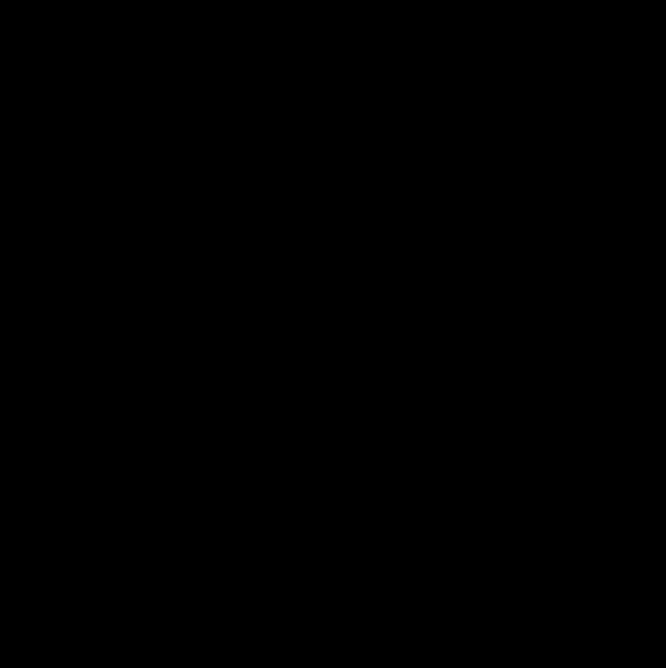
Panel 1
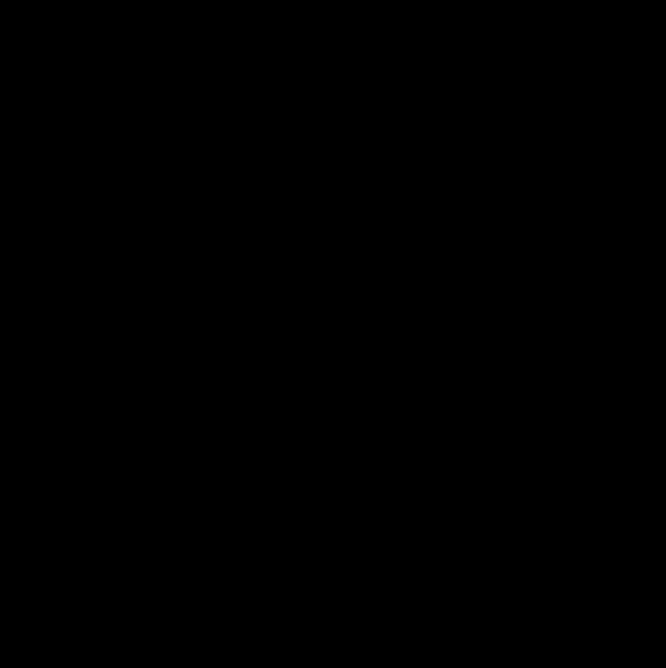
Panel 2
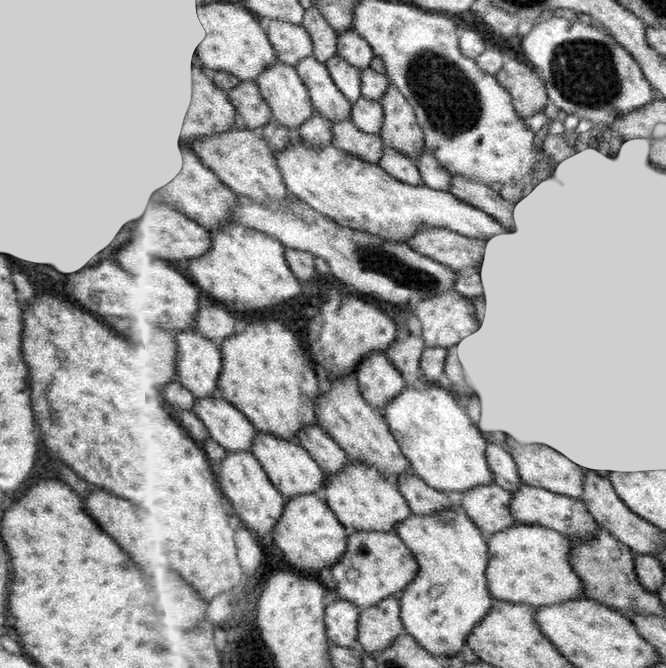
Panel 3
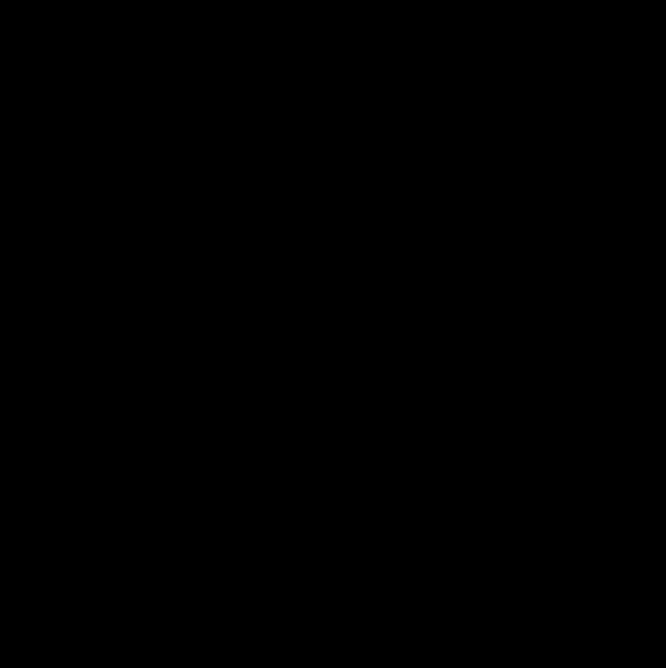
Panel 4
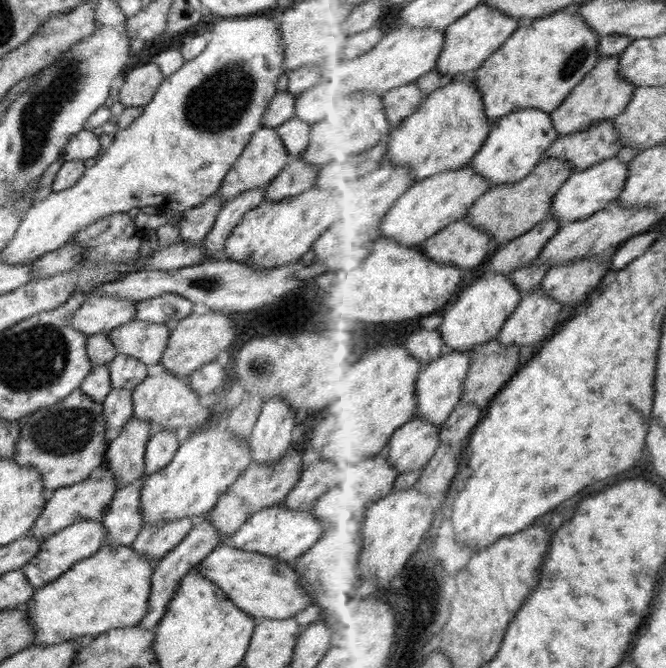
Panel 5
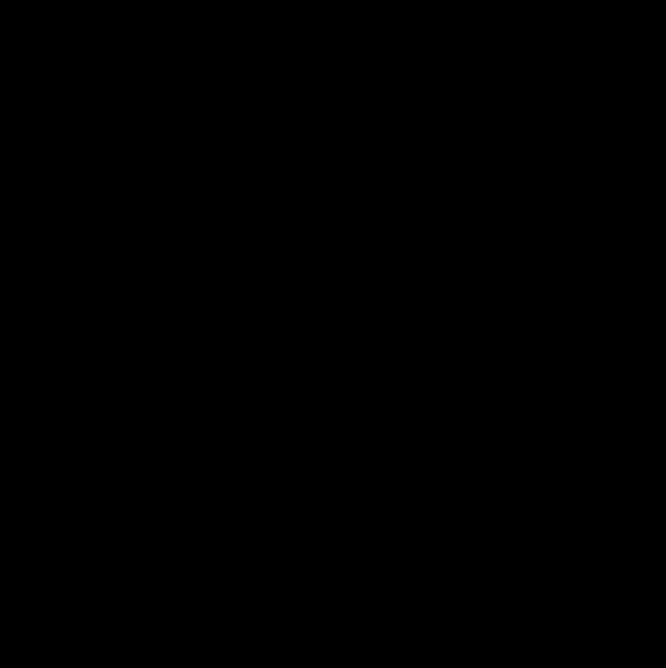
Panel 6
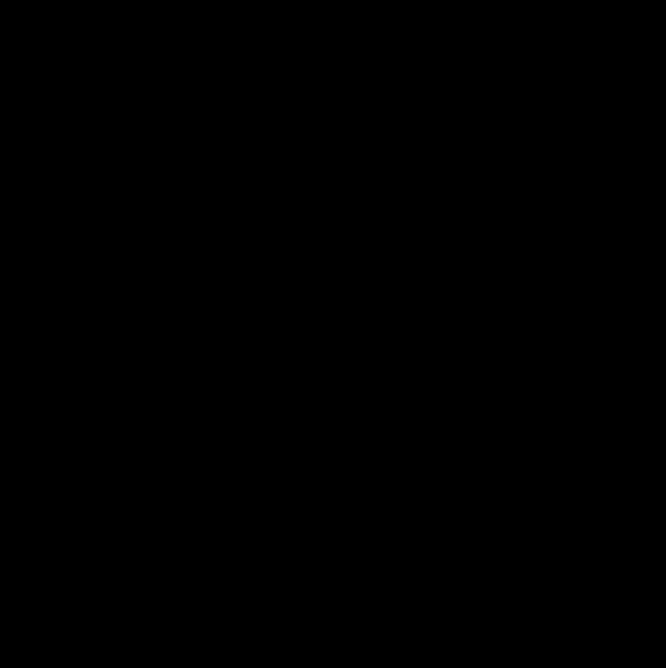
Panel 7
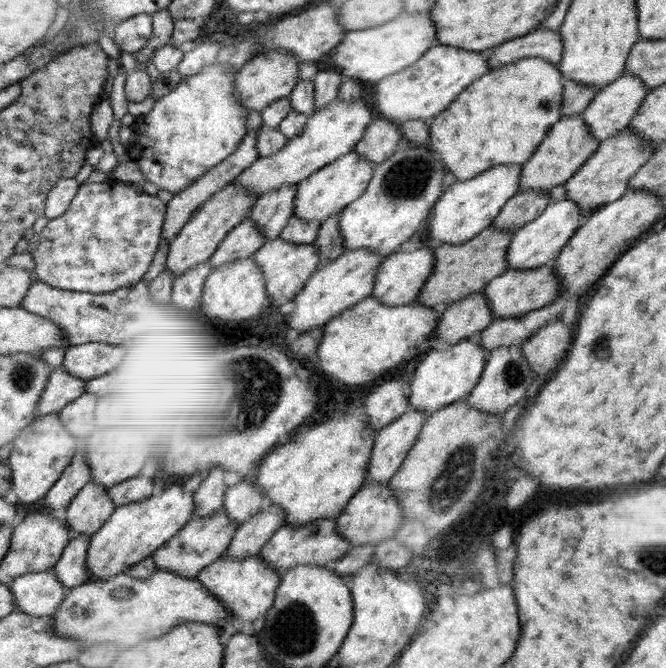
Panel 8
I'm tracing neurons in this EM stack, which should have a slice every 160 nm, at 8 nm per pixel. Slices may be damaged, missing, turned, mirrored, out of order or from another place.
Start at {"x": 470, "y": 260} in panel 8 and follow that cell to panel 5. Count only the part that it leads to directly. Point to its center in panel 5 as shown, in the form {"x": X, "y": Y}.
{"x": 506, "y": 212}

